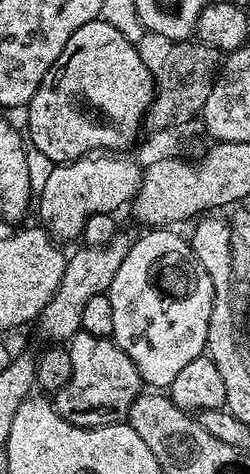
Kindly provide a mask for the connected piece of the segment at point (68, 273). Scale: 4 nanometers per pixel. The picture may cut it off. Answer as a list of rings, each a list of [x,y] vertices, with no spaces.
[[[117,233],[113,239],[100,247],[78,246],[76,252],[67,256],[68,264],[62,275],[62,281],[58,283],[58,289],[54,289],[54,297],[46,301],[46,307],[42,309],[40,318],[35,320],[37,327],[44,335],[49,335],[52,341],[64,345],[71,341],[82,325],[82,308],[99,295],[107,295],[110,285],[114,281],[114,273],[118,273],[118,265],[126,261],[126,253],[130,246],[130,239],[123,233]]]

